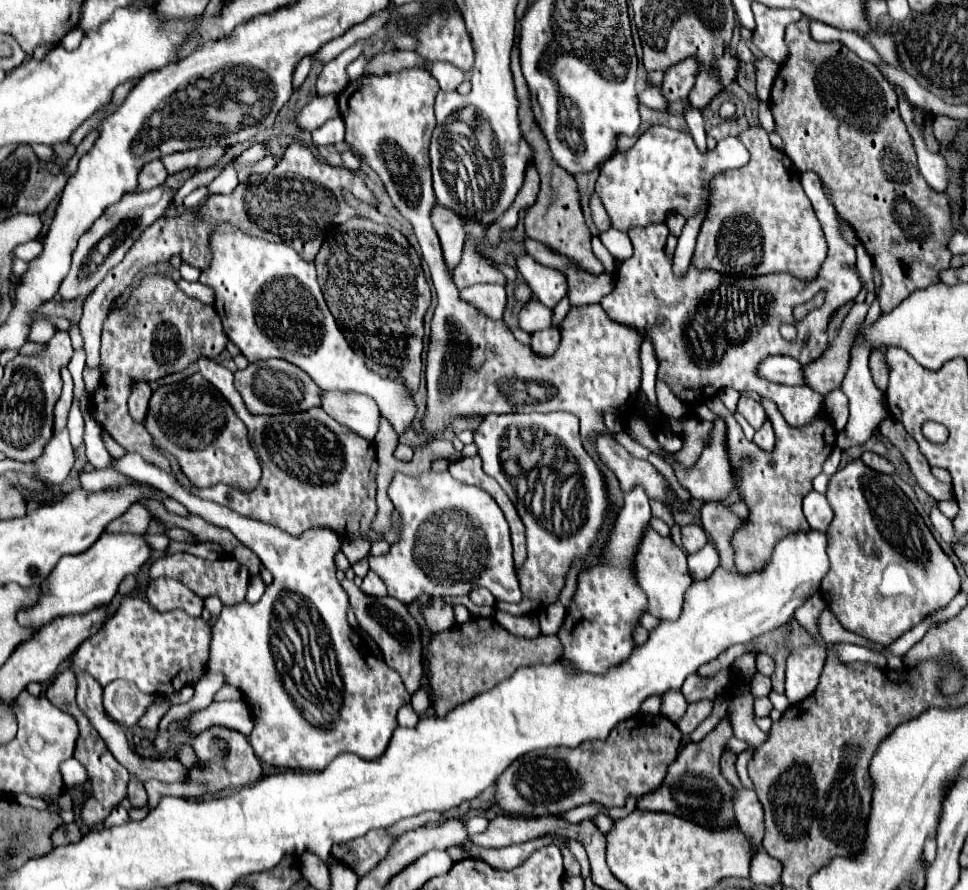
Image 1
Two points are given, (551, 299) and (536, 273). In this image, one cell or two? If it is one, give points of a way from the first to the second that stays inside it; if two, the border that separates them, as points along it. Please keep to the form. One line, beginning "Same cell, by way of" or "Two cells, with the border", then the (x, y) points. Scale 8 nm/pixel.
Same cell, by way of (544, 287)

